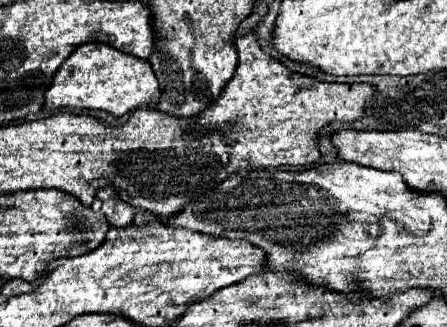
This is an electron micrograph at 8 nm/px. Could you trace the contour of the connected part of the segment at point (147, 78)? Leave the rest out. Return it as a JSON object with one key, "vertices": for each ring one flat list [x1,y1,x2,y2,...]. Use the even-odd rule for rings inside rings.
{"vertices":[[87,42,79,46,57,70,45,96,45,108,91,108,105,110,119,118,135,108,155,106,159,96,159,82,147,60,123,54,101,42]]}

